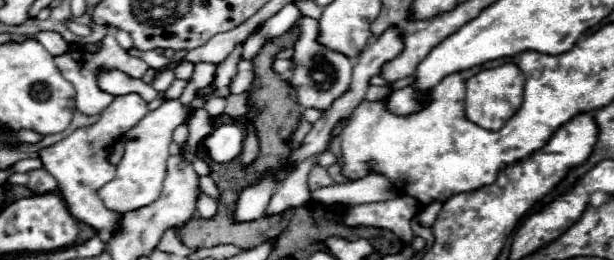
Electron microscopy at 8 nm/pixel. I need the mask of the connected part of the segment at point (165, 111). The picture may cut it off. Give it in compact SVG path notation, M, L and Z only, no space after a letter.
M166 100L160 108L148 112L138 122L138 126L130 128L124 134L122 138L124 156L116 166L116 176L106 186L102 186L102 190L98 190L98 196L102 198L108 210L122 214L146 206L158 198L166 176L166 158L170 156L172 148L172 132L182 122L184 122L184 106L180 104L180 100Z

